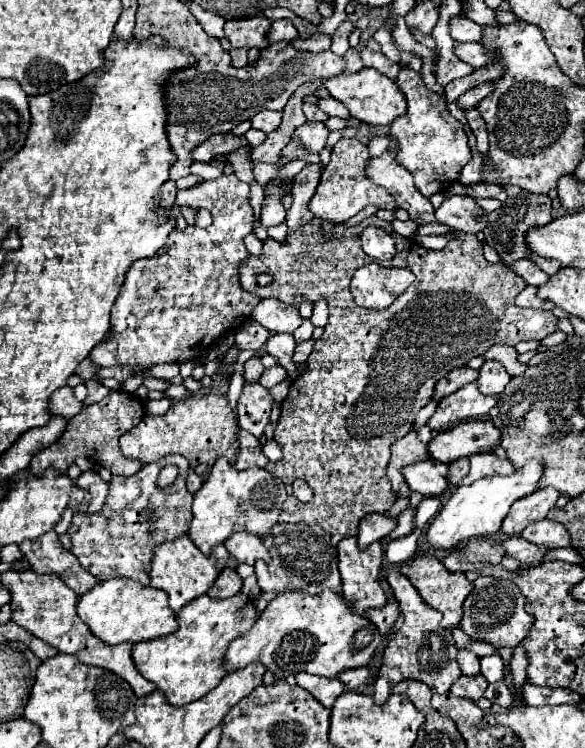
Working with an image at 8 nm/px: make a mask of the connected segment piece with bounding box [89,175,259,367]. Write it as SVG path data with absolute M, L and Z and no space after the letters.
M223 175L215 181L203 181L199 183L197 187L191 187L191 189L185 189L185 191L179 191L177 193L177 205L187 205L187 207L205 207L211 211L213 215L213 223L211 227L207 229L201 229L201 227L187 227L185 231L171 231L169 235L169 243L165 243L163 249L157 251L157 255L149 257L149 259L139 259L131 265L131 269L127 271L125 275L125 281L123 281L123 287L121 287L121 293L113 305L113 311L111 311L111 333L109 333L109 341L107 343L99 343L97 347L93 347L91 351L91 359L93 363L101 365L101 367L123 367L123 365L131 365L131 367L153 367L153 365L159 365L159 363L181 363L181 361L187 361L187 359L203 359L205 353L215 347L215 343L219 341L219 337L227 331L233 331L237 329L241 323L245 323L249 317L251 317L251 311L255 309L255 305L259 303L259 297L243 291L239 287L239 263L249 255L245 245L243 245L243 237L251 233L253 229L253 209L249 205L249 185L247 183L241 183L235 175Z

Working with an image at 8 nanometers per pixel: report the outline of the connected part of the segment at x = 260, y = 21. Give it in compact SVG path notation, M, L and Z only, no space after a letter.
M259 13L247 19L231 19L225 23L225 37L233 47L257 47L267 49L271 43L267 41L271 21Z

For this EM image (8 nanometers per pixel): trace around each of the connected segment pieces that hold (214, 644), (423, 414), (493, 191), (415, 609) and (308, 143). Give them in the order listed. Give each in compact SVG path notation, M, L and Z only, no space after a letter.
M243 593L229 599L211 599L201 595L187 603L187 607L179 611L177 619L179 629L175 633L133 645L133 661L137 671L145 679L153 681L173 707L197 701L221 683L221 679L227 675L225 651L229 643L241 631L251 629L259 619L259 613L255 601Z
M429 401L421 411L419 411L419 415L417 415L417 421L415 421L415 429L419 429L421 425L425 425L429 419L431 419L431 415L435 413L435 409L437 409L437 401Z
M479 183L479 185L473 185L473 187L467 187L467 191L469 191L471 197L493 197L493 199L499 199L499 201L507 199L507 193L503 191L503 187L499 187L495 183Z
M391 571L387 577L394 596L399 601L399 609L403 613L403 625L399 627L399 631L389 639L387 647L385 647L385 655L383 655L383 665L379 669L379 677L375 681L375 695L373 701L383 705L387 701L387 697L391 695L391 687L403 679L417 679L427 683L431 689L435 689L437 693L447 693L451 683L455 679L461 677L461 669L455 661L457 655L457 647L453 641L453 635L449 629L441 627L439 621L439 613L435 609L431 609L415 591L415 587L411 585L411 581L399 573L399 571Z
M307 121L293 133L295 141L299 141L301 145L305 145L309 151L315 153L319 153L325 147L327 137L329 137L329 129L325 127L325 123L313 123L313 121Z

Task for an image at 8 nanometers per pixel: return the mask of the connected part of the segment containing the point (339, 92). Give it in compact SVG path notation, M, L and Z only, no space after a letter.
M363 67L357 73L349 73L349 75L341 73L341 75L329 77L323 83L331 97L341 101L353 117L361 119L367 125L391 125L399 115L405 115L405 111L407 111L407 101L405 101L403 91L399 91L395 81L391 81L387 75L379 73L377 69Z

